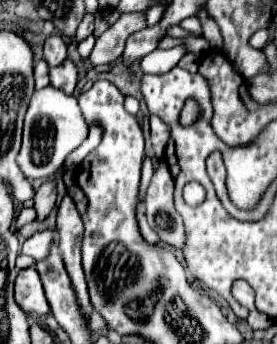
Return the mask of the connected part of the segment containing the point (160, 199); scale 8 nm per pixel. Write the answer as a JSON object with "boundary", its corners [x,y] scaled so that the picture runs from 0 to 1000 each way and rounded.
{"boundary":[[[588,462],[567,468],[545,538],[523,567],[531,642],[574,695],[617,718],[661,724],[668,660],[661,631],[625,602],[625,520]]]}

